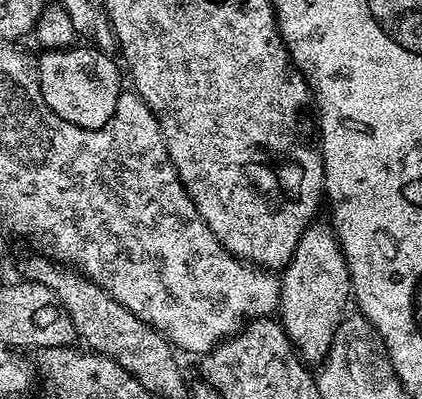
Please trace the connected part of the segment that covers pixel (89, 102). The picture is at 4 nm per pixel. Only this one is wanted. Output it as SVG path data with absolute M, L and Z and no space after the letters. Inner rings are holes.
M72 45L61 51L44 50L43 56L38 56L41 97L45 97L45 105L49 105L49 109L53 109L57 117L69 121L69 125L96 131L110 121L117 109L121 67L107 56L110 54L106 50L96 49L91 45L79 46Z

